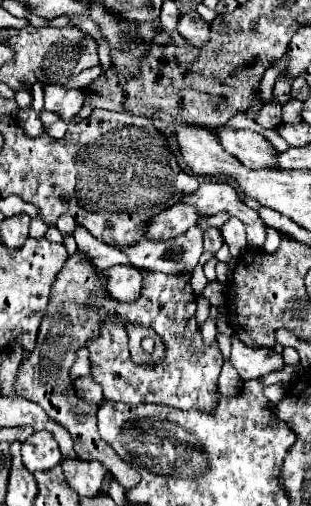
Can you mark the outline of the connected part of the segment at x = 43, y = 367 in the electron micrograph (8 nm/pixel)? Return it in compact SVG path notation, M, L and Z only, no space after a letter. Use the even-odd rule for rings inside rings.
M76 251L72 257L66 259L66 265L60 269L52 289L50 289L50 301L48 301L48 311L42 319L40 331L38 331L38 341L34 351L30 353L28 361L22 361L20 371L18 371L18 381L16 381L16 391L20 397L30 399L38 403L54 421L58 421L62 427L66 427L74 439L74 447L80 459L96 459L108 467L108 471L116 477L116 481L124 489L132 489L140 483L140 475L136 469L132 469L126 461L122 461L114 449L100 439L98 427L96 427L96 403L80 401L76 397L76 389L70 383L68 371L76 361L78 349L86 347L90 341L98 339L102 319L100 319L100 309L92 309L86 305L90 295L108 295L106 293L106 273L98 271L92 261Z

